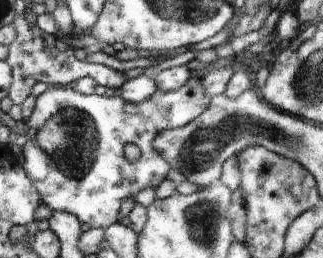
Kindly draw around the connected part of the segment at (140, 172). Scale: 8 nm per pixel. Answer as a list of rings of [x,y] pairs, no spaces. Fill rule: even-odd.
[[[195,77],[187,79],[181,88],[174,91],[165,92],[158,88],[147,100],[139,104],[133,104],[121,97],[107,98],[96,93],[86,95],[77,92],[71,86],[48,86],[36,98],[33,112],[25,120],[28,129],[27,141],[22,148],[24,157],[22,167],[36,185],[42,202],[49,208],[71,213],[82,224],[89,224],[91,228],[106,229],[113,222],[117,222],[117,211],[125,200],[134,199],[146,188],[155,190],[171,170],[168,161],[154,149],[153,138],[164,130],[182,127],[191,122],[208,107],[210,100],[201,79]],[[127,144],[135,144],[141,151],[139,158],[133,162],[123,153],[123,148]]]

